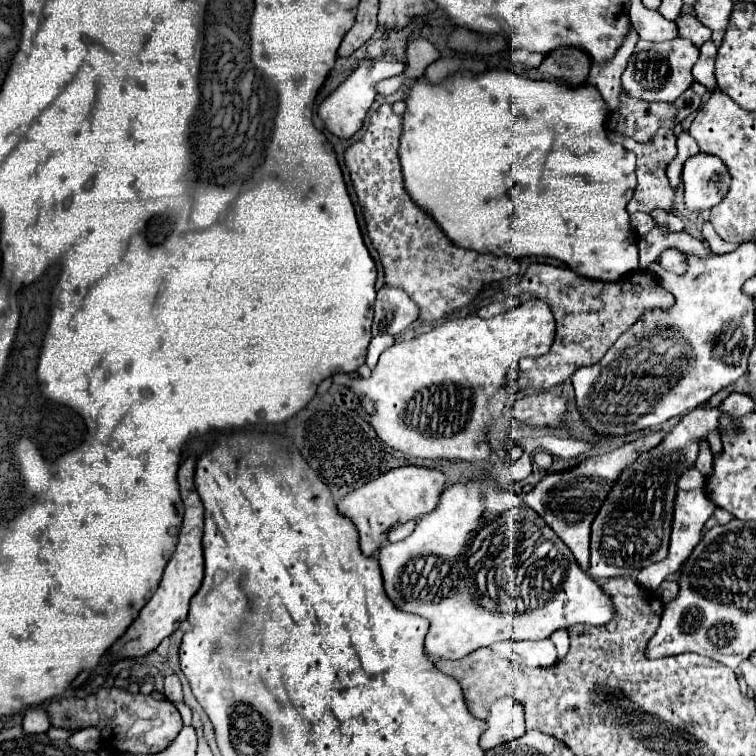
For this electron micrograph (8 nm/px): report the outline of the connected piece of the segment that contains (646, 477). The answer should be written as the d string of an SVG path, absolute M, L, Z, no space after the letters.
M729 399L723 401L717 409L693 409L691 413L683 415L681 421L665 435L665 439L651 451L643 453L637 463L621 473L613 491L605 499L599 515L593 521L591 531L591 565L587 573L591 577L631 577L667 557L669 551L669 535L671 535L671 521L673 521L673 499L677 493L677 477L695 465L695 457L699 451L697 441L705 437L697 437L699 423L707 423L707 427L717 429L719 413L731 411L729 415L735 417L735 407L729 407Z

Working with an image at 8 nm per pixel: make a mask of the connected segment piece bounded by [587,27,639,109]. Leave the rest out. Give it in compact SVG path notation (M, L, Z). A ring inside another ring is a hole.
M629 27L623 43L617 49L617 53L609 61L593 63L593 67L591 67L587 83L591 83L593 87L597 87L601 91L603 99L607 101L607 105L611 109L617 109L617 105L619 105L619 95L623 89L621 87L621 73L625 71L627 59L631 57L637 39L639 39L637 31L633 27Z

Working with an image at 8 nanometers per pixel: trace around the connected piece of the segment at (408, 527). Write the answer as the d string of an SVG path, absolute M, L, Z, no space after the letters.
M407 521L405 525L395 527L395 529L389 533L389 541L401 541L401 539L405 539L413 529L415 529L415 521Z

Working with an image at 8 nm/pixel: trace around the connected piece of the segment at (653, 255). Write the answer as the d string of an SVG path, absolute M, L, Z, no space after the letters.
M653 227L649 233L639 235L637 247L639 247L641 267L651 265L669 247L679 247L685 253L693 253L693 255L701 255L701 257L715 255L705 243L691 237L689 233L685 233L685 231L673 233L673 231L663 227Z

